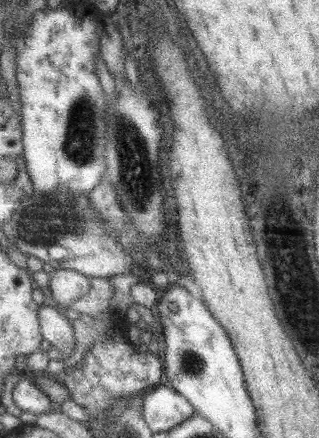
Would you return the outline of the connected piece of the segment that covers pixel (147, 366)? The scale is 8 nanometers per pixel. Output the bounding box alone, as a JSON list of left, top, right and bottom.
[64,313,165,420]

